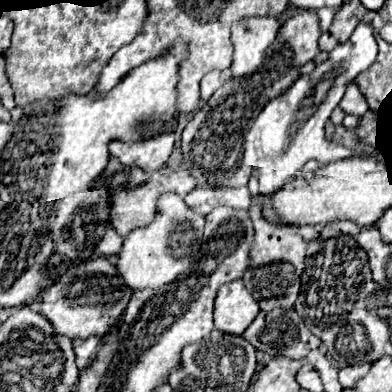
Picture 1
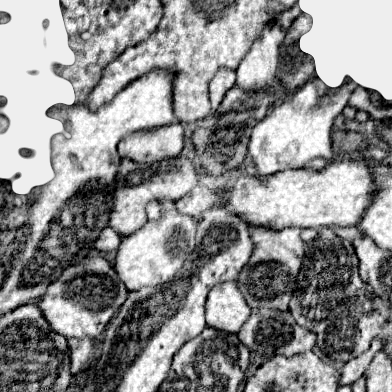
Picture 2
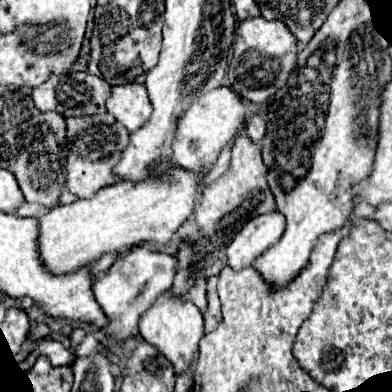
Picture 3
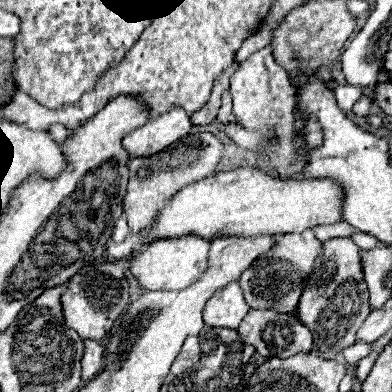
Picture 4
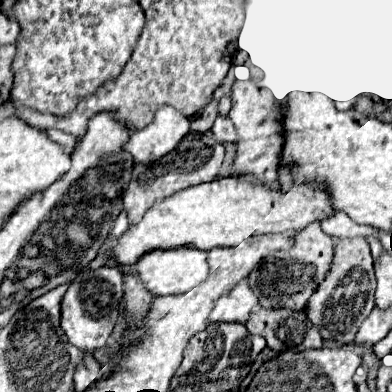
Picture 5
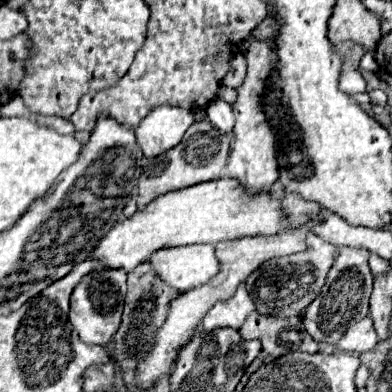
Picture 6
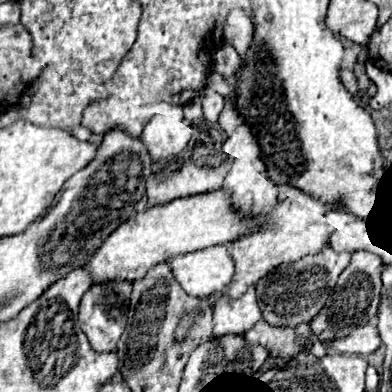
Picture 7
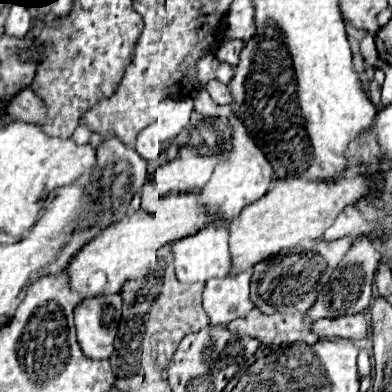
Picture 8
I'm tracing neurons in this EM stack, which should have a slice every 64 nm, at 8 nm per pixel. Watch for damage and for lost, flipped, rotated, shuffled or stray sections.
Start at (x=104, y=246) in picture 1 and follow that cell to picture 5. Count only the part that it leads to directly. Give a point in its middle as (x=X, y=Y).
(x=120, y=226)

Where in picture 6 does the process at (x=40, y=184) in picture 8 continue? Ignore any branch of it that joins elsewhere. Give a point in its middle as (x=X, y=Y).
(x=5, y=164)

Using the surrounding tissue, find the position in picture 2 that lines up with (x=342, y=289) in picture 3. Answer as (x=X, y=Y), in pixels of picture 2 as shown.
(x=90, y=57)

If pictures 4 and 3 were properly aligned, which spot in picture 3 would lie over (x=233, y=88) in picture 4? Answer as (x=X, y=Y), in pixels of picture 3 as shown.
(x=199, y=315)

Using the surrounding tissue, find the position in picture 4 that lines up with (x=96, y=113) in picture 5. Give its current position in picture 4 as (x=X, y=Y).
(x=100, y=108)

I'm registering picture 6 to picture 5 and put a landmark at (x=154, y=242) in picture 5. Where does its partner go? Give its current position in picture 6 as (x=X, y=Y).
(x=159, y=237)

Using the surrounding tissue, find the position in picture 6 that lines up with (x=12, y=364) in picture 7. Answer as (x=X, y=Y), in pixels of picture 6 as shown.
(x=4, y=360)

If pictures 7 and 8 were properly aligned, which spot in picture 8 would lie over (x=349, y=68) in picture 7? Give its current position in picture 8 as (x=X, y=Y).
(x=357, y=63)

